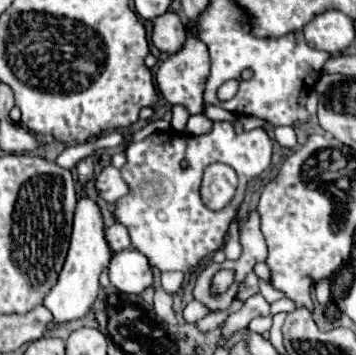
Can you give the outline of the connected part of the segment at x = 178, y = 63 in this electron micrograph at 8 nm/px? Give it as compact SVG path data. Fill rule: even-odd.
M191 27L185 29L187 29L187 39L183 47L175 55L169 55L157 71L157 87L171 105L183 105L189 111L189 115L199 115L205 111L203 83L207 83L209 75L209 55L207 55L207 45L197 35L191 35Z

